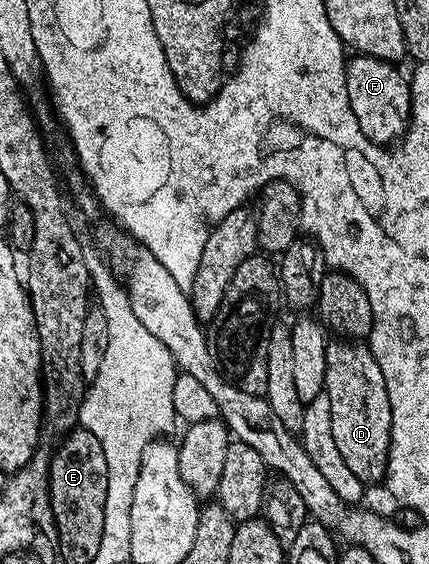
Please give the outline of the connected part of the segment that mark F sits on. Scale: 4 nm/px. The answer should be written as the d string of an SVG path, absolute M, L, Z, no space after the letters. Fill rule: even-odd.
M356 55L353 58L344 67L350 111L354 111L354 119L358 119L358 127L366 139L375 145L391 146L403 138L412 116L412 87L409 78L405 74L403 77L393 62L383 61L381 57Z

